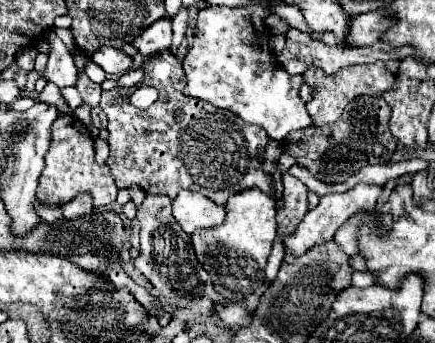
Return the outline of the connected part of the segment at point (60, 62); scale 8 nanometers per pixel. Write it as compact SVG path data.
M53 30L47 32L47 40L51 44L51 52L49 52L49 64L45 68L45 74L41 74L43 78L47 78L49 82L55 82L59 88L63 86L73 86L77 80L77 68L73 64L73 56L67 50L67 46L55 36Z

